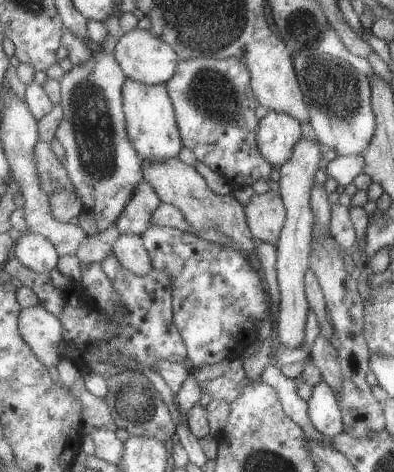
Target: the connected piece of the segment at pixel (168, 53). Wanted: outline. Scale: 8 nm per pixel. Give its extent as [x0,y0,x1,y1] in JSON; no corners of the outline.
[115,27,181,85]

